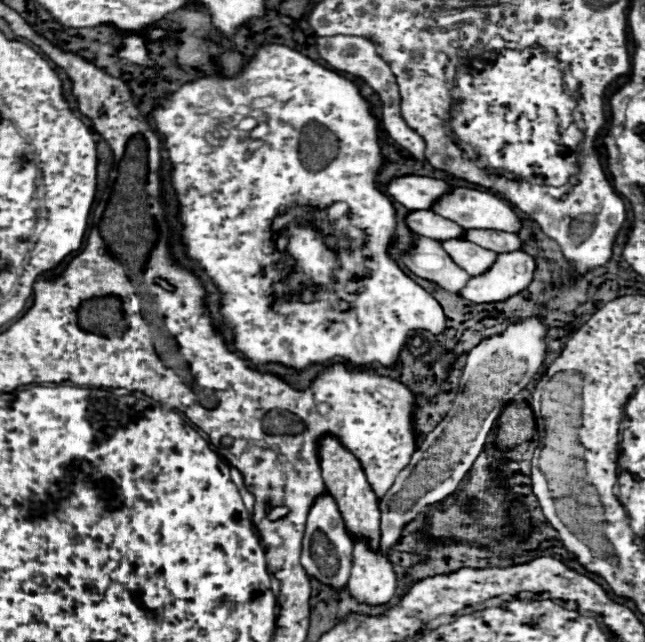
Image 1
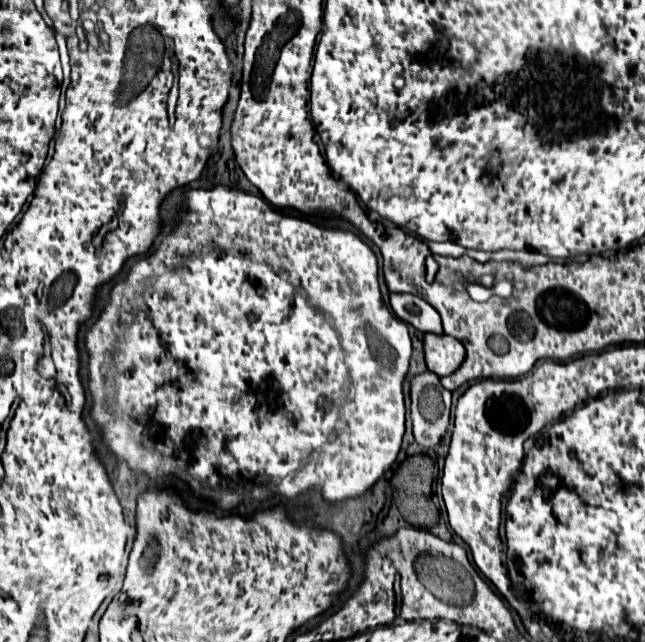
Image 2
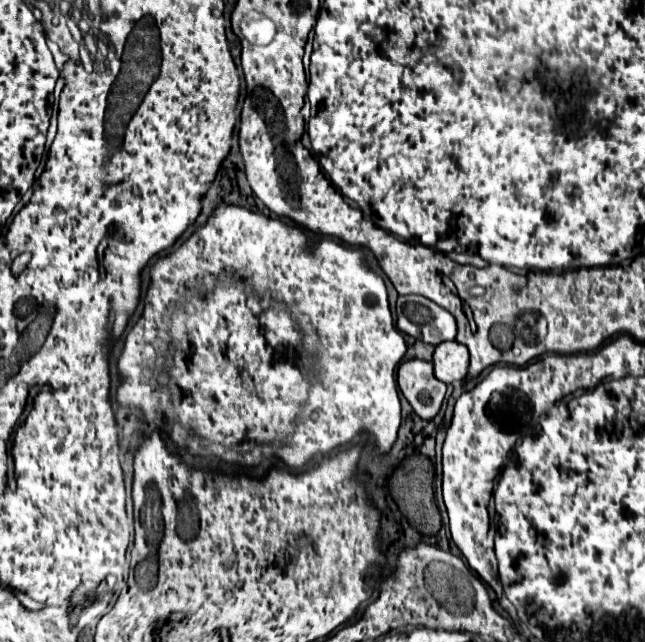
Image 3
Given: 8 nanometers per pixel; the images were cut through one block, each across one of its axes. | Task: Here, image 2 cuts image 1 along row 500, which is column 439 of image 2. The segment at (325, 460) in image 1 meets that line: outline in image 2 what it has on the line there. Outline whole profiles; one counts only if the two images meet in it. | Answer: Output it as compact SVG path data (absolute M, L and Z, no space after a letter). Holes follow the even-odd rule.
M426 334L424 336L424 356L428 370L442 376L450 376L460 368L460 364L466 358L464 346L446 334L436 336L436 334Z

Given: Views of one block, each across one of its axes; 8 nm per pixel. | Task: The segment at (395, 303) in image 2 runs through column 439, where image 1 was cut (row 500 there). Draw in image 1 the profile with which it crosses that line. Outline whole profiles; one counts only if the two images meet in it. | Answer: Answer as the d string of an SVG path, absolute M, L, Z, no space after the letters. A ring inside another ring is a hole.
M330 494L316 496L308 516L306 516L306 528L304 528L304 540L302 540L302 560L300 564L304 570L318 578L322 584L332 584L334 588L340 588L350 578L350 566L352 566L352 538L346 532L342 514L338 512L338 506Z

